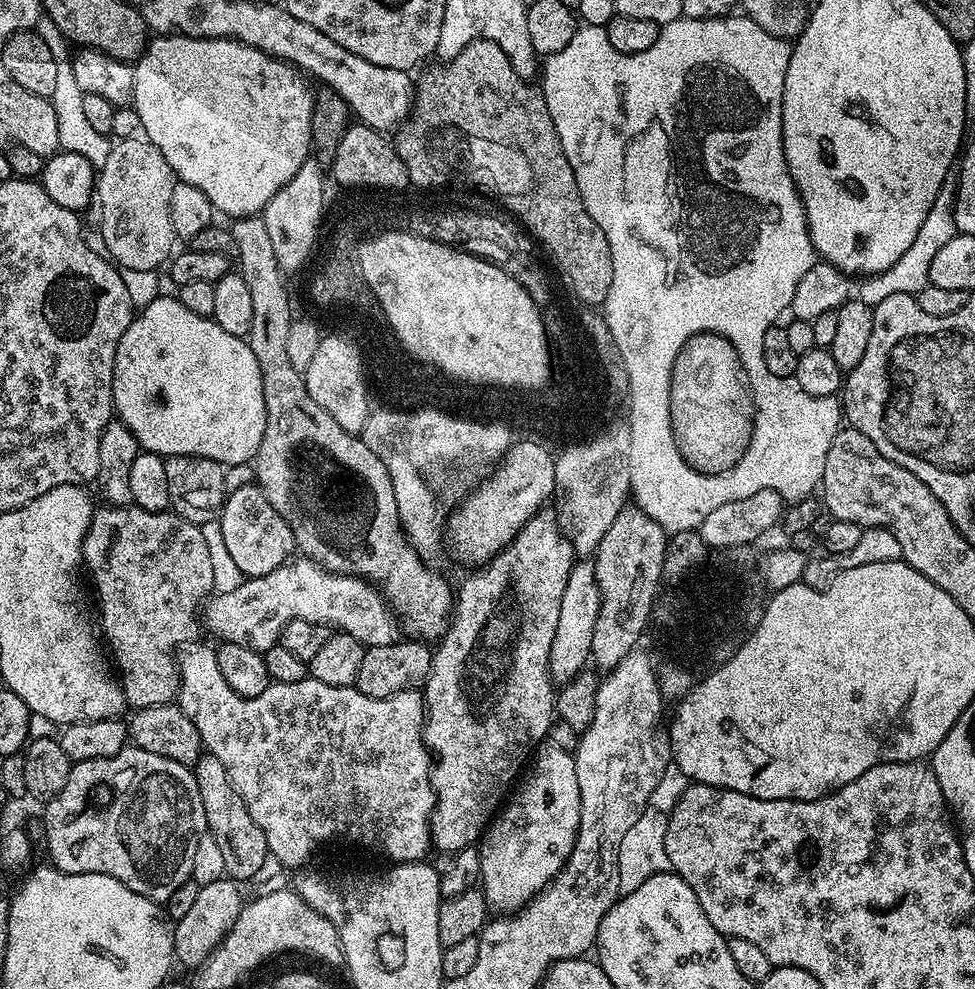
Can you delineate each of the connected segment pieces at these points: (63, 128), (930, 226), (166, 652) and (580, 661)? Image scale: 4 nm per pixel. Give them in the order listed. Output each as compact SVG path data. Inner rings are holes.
M45 16L37 21L36 31L42 38L42 42L49 47L50 54L53 55L54 64L57 67L54 91L50 95L49 100L51 105L54 106L60 148L66 152L82 154L84 158L88 158L94 167L99 168L105 164L106 158L109 157L112 142L108 136L99 134L98 131L94 130L94 126L87 121L86 112L82 107L84 93L80 90L79 85L77 85L72 71L70 42L58 29L58 26L55 26L53 20Z
M952 174L944 179L942 190L938 194L926 222L922 222L922 230L918 230L918 238L914 238L910 250L906 250L906 254L902 254L902 258L898 258L898 262L894 262L894 266L890 266L890 270L877 272L867 277L868 300L883 302L885 298L890 298L890 294L915 294L927 286L930 262L934 262L934 254L938 254L938 250L942 250L942 246L946 246L946 242L950 242L950 238L954 238L958 234L954 222L957 183L957 177Z
M100 506L93 511L88 532L84 535L82 564L86 569L87 575L88 572L92 575L92 580L96 583L96 592L100 595L100 620L98 616L98 624L102 629L102 636L106 641L107 651L110 653L114 664L114 659L116 659L117 665L115 664L115 667L118 669L120 687L124 689L125 701L133 709L173 703L180 691L178 649L189 642L195 641L197 639L195 636L202 632L202 624L198 617L201 615L202 605L214 592L214 566L210 566L210 550L206 550L206 538L204 537L203 527L199 524L191 524L189 520L177 516L171 510L167 512L151 512L150 510L142 510L135 506Z
M580 558L573 563L566 578L566 590L562 590L562 607L558 610L558 630L554 630L554 646L550 646L548 659L549 676L555 683L568 681L581 672L589 663L592 651L590 642L594 638L594 622L600 609L600 591L592 560Z

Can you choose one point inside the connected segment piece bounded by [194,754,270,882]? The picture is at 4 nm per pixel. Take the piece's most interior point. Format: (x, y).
(244, 850)

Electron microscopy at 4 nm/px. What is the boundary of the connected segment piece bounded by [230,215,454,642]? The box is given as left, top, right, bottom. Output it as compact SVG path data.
M259 215L242 216L233 219L230 224L230 231L234 238L234 246L236 247L234 253L235 259L240 259L240 265L238 265L239 274L242 278L246 278L246 286L250 290L250 295L252 295L254 315L251 318L250 330L246 339L250 350L254 350L254 358L258 358L258 370L262 370L262 394L266 398L266 430L262 434L262 442L258 446L254 457L254 483L256 487L262 490L262 494L266 494L266 502L270 502L270 506L274 506L274 510L278 510L278 514L282 518L286 518L286 522L296 539L296 548L299 551L304 551L301 553L307 559L312 560L316 564L321 564L328 572L337 572L339 576L358 576L361 580L366 580L368 583L376 585L380 589L389 609L394 613L399 627L403 631L405 628L408 631L405 633L409 637L421 642L439 641L448 628L448 621L452 618L454 607L453 589L448 589L444 584L428 584L428 579L431 578L432 572L420 561L423 560L421 553L417 552L408 543L408 538L400 526L400 515L394 502L392 483L390 482L390 476L386 474L386 466L382 466L382 458L378 458L378 454L374 454L374 450L370 450L370 446L366 446L366 442L359 435L342 430L342 426L338 426L338 422L334 422L334 418L330 418L330 414L326 414L326 410L322 410L322 406L318 406L314 402L314 398L310 398L310 390L306 390L304 373L294 370L294 365L290 363L286 345L289 340L290 326L294 319L292 300L288 297L287 286L284 285L286 274L278 266L278 258L274 258L274 246L270 243L270 237L266 231L263 219Z

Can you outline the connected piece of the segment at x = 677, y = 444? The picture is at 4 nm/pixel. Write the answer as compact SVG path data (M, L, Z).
M700 328L692 338L682 340L676 350L666 390L666 412L672 432L672 446L688 472L702 478L720 478L734 472L748 456L756 436L756 392L742 352L734 340L718 328Z

